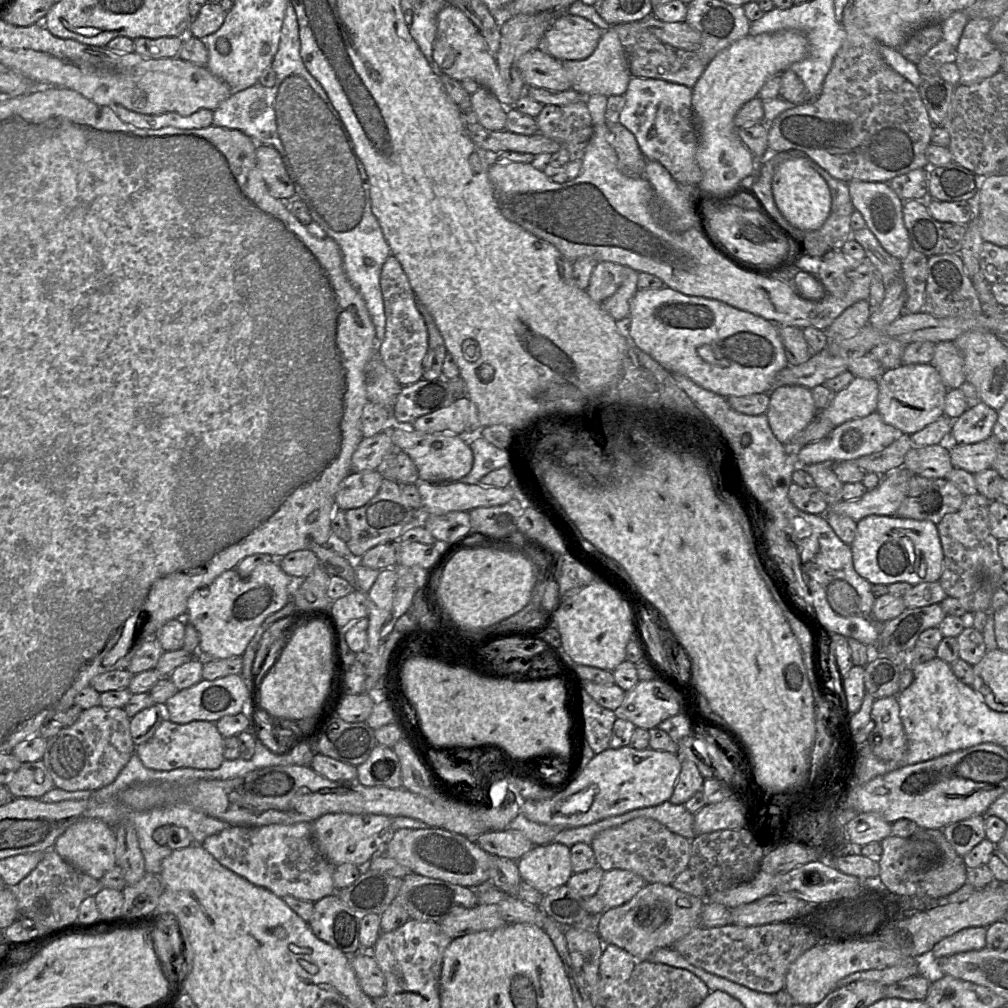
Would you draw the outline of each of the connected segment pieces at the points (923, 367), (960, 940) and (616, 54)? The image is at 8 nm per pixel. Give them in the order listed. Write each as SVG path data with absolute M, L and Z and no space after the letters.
M930 363L900 365L897 368L886 370L878 379L878 384L877 412L885 423L896 428L900 434L912 435L919 432L944 415L944 402L948 389L936 368Z
M986 927L964 928L937 942L932 948L935 958L951 956L957 953L980 950L986 947Z
M609 28L603 31L594 52L583 60L562 60L564 68L570 74L572 89L583 96L600 94L606 97L624 95L627 90L631 74L626 52L617 33Z

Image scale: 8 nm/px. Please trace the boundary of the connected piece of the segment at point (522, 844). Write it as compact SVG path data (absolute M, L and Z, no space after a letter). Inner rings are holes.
M511 829L486 831L474 838L474 841L485 852L514 861L518 861L534 847L520 831Z

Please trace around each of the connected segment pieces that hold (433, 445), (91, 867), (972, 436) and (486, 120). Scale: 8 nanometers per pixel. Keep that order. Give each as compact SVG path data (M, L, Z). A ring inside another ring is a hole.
M412 424L389 425L382 431L387 434L396 451L410 456L417 467L419 478L432 483L457 482L466 476L473 466L473 452L470 445L454 434L426 434L415 430Z
M85 816L78 819L56 839L53 848L66 862L95 879L101 879L116 865L114 828L100 819Z
M978 401L954 420L949 442L973 444L993 436L993 426L998 419L998 411Z
M479 86L471 94L470 103L477 114L478 123L484 128L493 131L506 130L508 108L490 90Z

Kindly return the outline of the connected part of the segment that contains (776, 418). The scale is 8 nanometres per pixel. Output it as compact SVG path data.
M799 385L781 386L770 393L766 416L779 442L789 443L819 412L811 390Z

